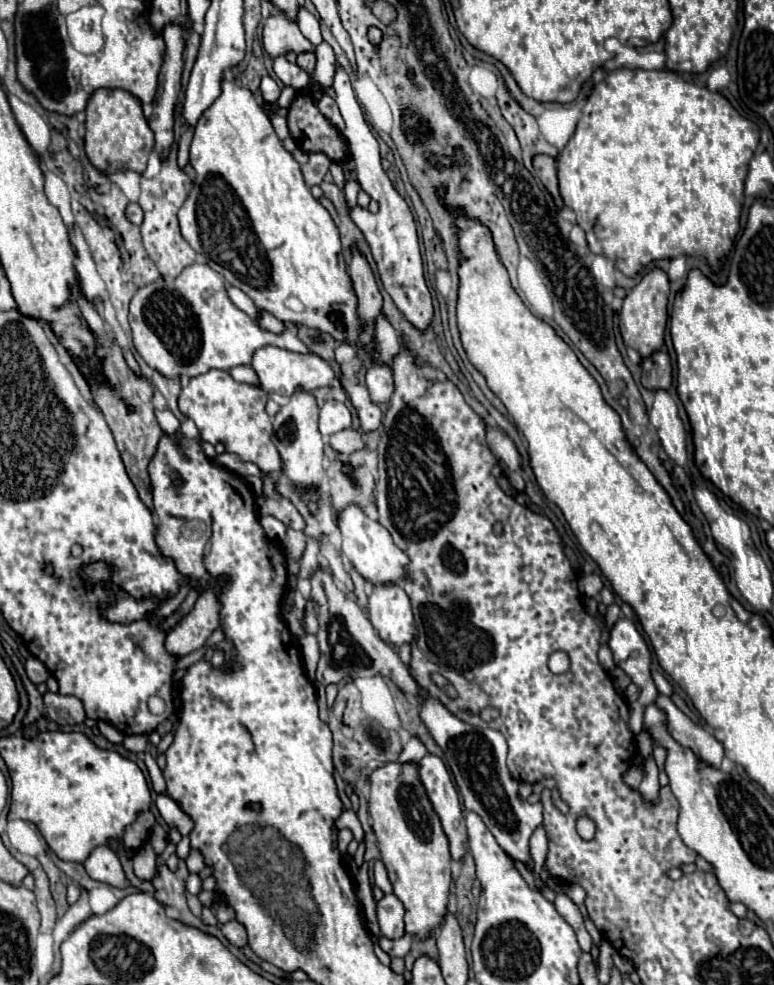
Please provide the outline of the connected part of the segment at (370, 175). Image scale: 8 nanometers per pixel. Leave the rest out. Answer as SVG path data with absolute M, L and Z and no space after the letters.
M337 65L335 75L333 75L333 89L335 89L335 101L339 105L339 111L345 119L345 143L347 149L351 153L351 157L357 163L357 181L361 185L361 189L379 203L379 211L371 213L366 208L355 206L350 208L349 214L357 227L363 231L373 259L377 261L377 269L381 273L381 281L385 285L385 291L393 297L395 305L405 313L405 317L417 327L417 329L427 329L431 319L433 319L433 303L431 303L431 293L427 289L425 283L425 275L423 275L423 261L421 261L421 253L419 253L419 239L417 239L417 229L415 229L415 221L411 215L409 205L405 203L405 199L395 191L393 183L389 181L387 173L381 167L381 157L379 157L379 145L377 139L373 137L361 105L355 99L353 87L349 83L349 75L345 73L345 69L341 65Z

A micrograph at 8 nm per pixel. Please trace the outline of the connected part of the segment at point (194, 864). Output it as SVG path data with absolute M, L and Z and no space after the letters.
M191 849L191 853L189 853L189 857L185 859L185 863L187 863L189 873L199 873L199 871L205 867L201 853L199 853L199 851L195 851L195 849Z

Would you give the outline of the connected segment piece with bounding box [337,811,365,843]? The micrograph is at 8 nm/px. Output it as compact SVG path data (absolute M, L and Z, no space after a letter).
M345 811L345 813L337 819L337 827L339 827L339 829L349 827L349 829L353 831L357 843L361 843L361 841L365 839L365 833L363 833L363 829L361 829L361 823L359 823L359 819L357 819L357 815L355 815L353 811Z

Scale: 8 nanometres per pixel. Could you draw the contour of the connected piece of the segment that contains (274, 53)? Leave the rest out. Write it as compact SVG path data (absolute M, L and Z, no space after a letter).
M271 15L263 25L263 47L273 60L278 56L285 56L292 51L297 54L313 51L313 45L295 21L289 21L283 15Z

